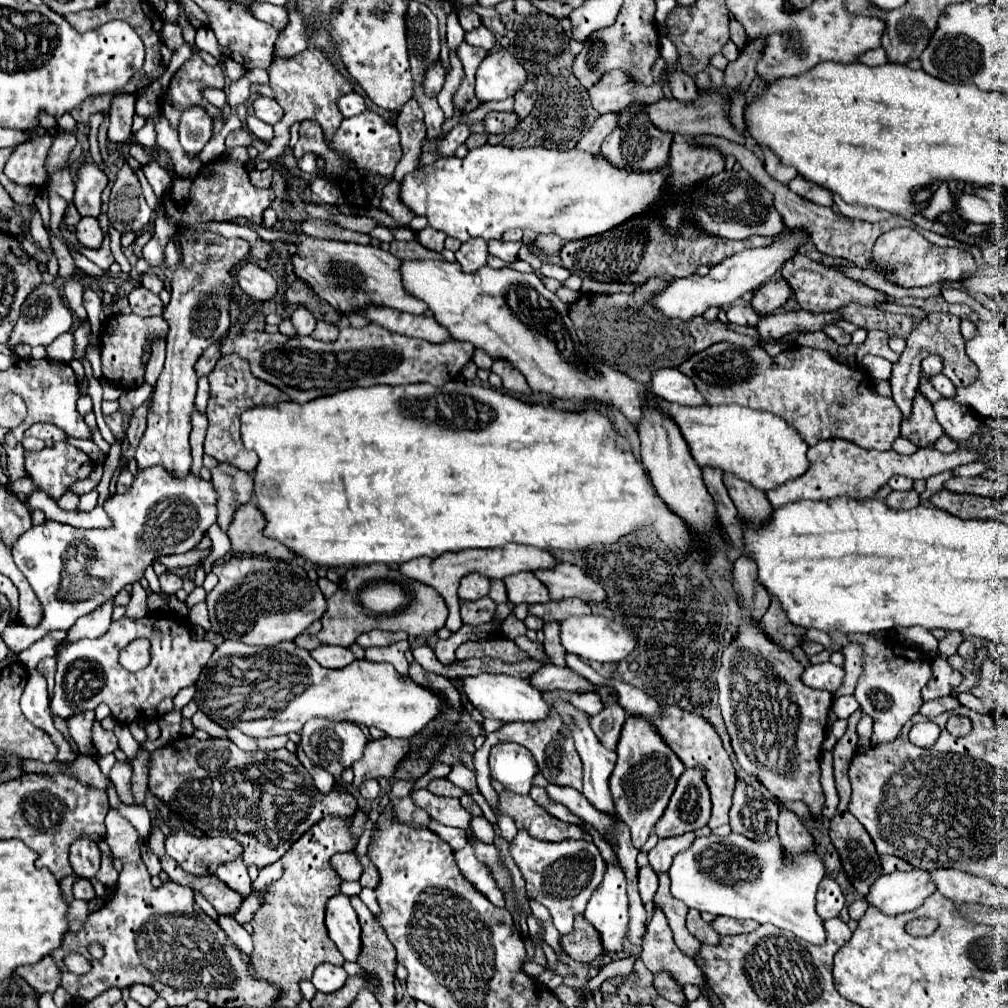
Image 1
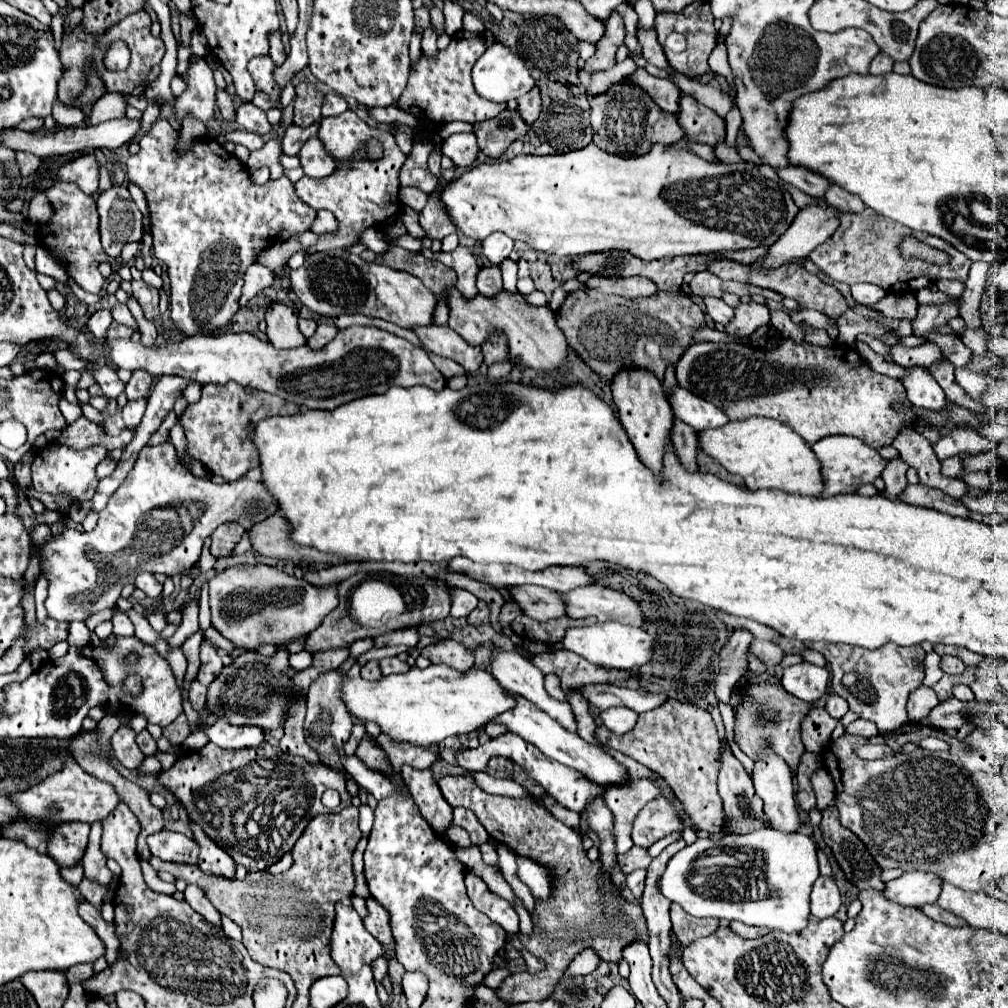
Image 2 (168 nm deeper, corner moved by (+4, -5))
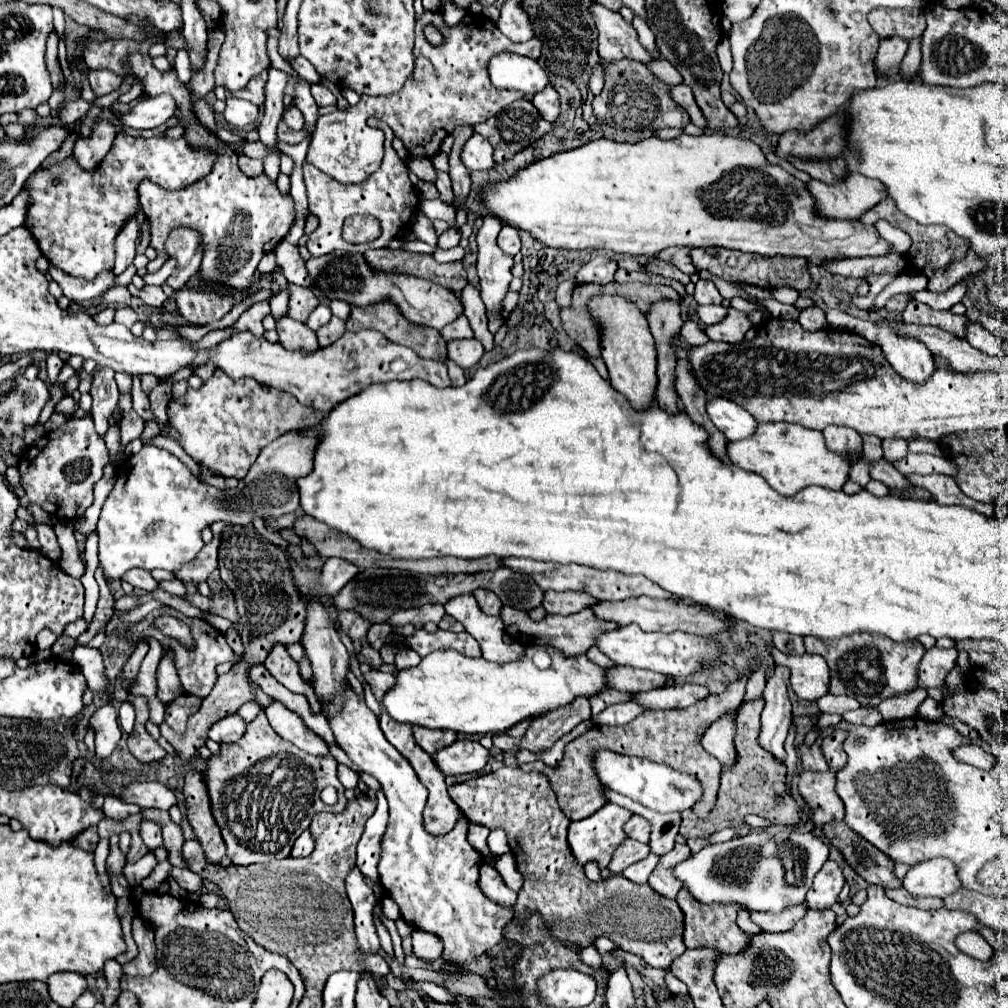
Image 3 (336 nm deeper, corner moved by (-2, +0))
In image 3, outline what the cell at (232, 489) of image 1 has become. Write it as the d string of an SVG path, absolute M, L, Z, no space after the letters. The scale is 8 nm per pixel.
M214 536L212 542L206 544L190 564L184 564L180 570L174 572L176 580L180 580L184 584L204 582L210 576L210 572L216 570L216 566L218 566L218 546L220 546L220 538Z

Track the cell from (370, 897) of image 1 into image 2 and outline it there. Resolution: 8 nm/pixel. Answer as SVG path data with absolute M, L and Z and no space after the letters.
M369 897L366 899L366 907L368 907L368 915L362 919L364 927L370 931L370 935L380 941L380 945L384 945L390 953L390 959L396 959L396 951L394 951L394 937L390 931L390 917L388 911L376 901L376 899Z

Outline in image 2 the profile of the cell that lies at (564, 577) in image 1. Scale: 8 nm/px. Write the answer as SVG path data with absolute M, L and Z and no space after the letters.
M600 583L594 585L582 585L572 589L570 593L564 593L564 601L566 601L566 615L568 617L590 617L594 615L598 621L618 621L618 623L626 623L626 625L642 625L642 611L640 607L624 593L618 593L614 589L602 587Z

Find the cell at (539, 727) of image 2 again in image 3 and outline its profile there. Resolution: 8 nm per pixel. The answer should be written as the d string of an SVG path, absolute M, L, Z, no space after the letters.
M602 750L596 756L596 774L602 780L602 784L610 790L616 790L642 806L656 810L656 812L684 812L688 808L694 808L696 802L702 800L702 784L690 774L678 772L666 764L658 764L652 760L642 760L634 756L618 756L616 752Z

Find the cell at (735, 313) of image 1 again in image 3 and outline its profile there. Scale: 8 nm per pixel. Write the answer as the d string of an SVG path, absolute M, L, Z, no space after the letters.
M698 280L696 290L694 290L694 300L698 304L720 304L722 296L710 280Z

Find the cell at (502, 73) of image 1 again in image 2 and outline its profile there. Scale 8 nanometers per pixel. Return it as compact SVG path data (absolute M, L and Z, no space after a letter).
M500 43L488 47L476 61L472 81L480 97L496 103L520 99L534 87L534 79L524 61L520 61L520 57Z

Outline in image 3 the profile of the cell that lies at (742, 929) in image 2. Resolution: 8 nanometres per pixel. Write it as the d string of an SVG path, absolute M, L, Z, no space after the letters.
M806 902L804 904L798 904L798 906L790 906L790 908L784 908L782 912L750 912L750 918L762 926L766 932L786 932L790 928L794 928L794 924L806 914L808 906Z

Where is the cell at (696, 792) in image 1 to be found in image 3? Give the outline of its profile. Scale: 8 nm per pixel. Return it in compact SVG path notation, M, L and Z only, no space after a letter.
M632 816L626 824L624 824L624 834L632 840L644 842L648 844L650 838L650 824L646 824L646 820L642 820L640 816Z

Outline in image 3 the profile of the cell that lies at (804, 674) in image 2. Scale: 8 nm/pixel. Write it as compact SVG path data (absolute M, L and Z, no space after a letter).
M774 648L772 658L776 664L790 668L790 686L800 700L818 700L828 692L830 676L828 664L822 660L822 656L786 656Z

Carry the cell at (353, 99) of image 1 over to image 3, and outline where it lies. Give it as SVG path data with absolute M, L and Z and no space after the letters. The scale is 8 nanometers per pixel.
M312 84L312 96L316 100L318 106L328 106L328 104L336 104L336 96L322 84Z

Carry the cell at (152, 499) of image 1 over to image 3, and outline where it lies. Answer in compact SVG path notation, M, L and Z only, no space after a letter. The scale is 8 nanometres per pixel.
M300 430L286 432L260 452L238 488L224 492L210 484L202 484L170 452L156 446L144 446L138 454L132 454L118 466L116 484L102 508L98 536L104 574L120 580L130 568L162 568L174 572L200 552L204 546L200 532L212 522L222 520L248 526L254 516L278 518L298 510L300 492L296 480L312 472L316 446L316 436L304 436Z

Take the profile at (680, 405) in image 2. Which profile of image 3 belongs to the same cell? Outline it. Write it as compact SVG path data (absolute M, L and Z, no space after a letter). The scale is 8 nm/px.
M714 398L708 402L708 416L716 424L720 432L728 438L728 442L738 442L744 438L750 438L758 422L750 412L746 412L742 406L734 404L732 400L726 398Z

